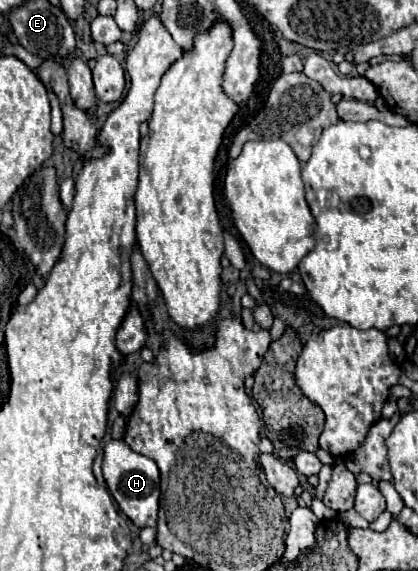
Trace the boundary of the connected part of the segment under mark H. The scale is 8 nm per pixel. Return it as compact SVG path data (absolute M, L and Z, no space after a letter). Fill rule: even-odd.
M110 441L104 447L104 463L102 463L104 479L118 507L136 527L156 527L160 499L160 473L152 459L134 453L124 441Z

